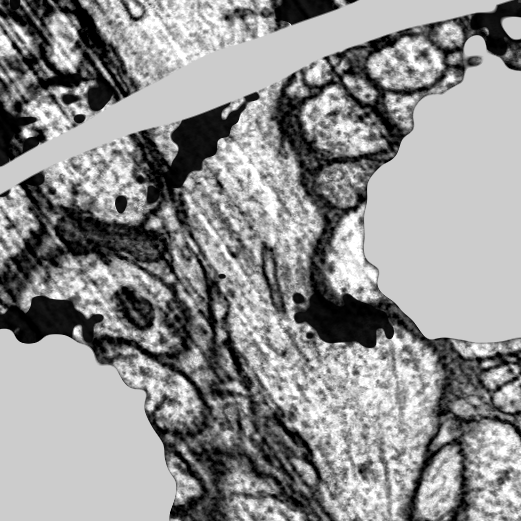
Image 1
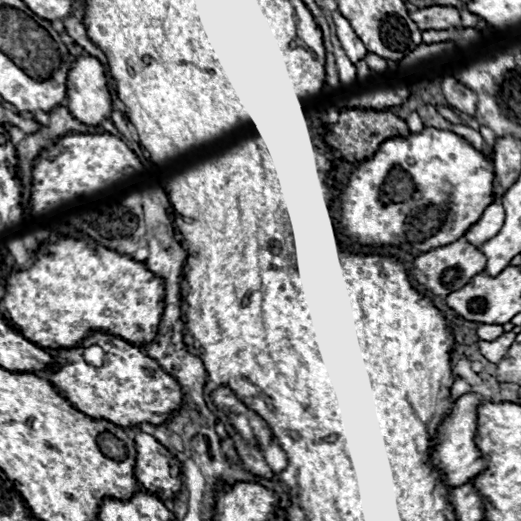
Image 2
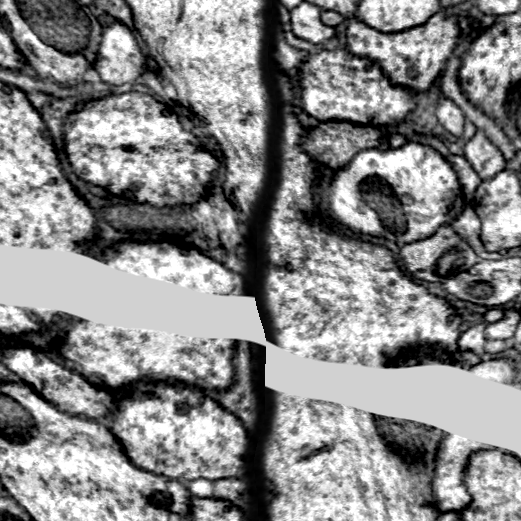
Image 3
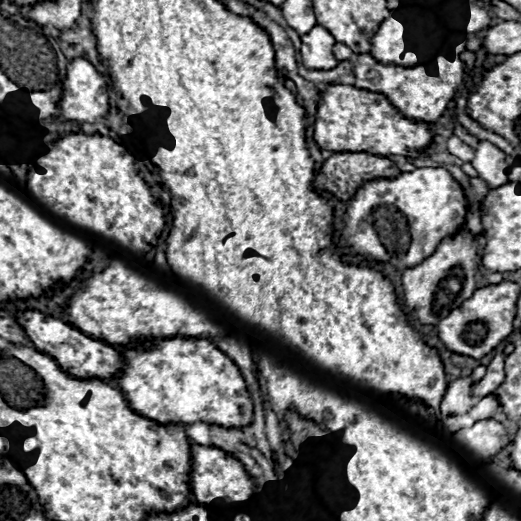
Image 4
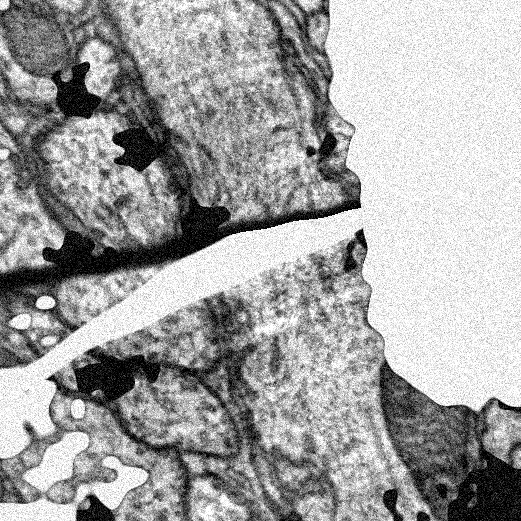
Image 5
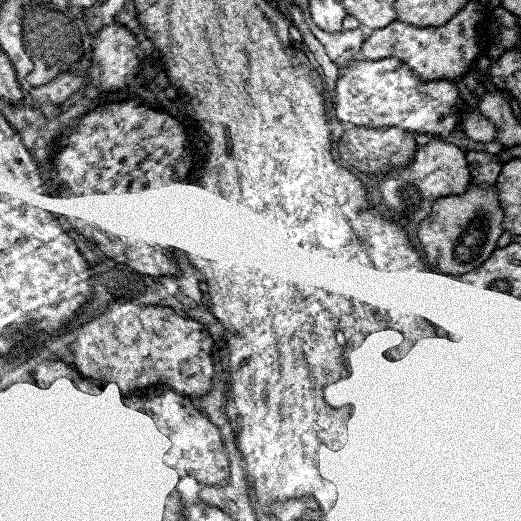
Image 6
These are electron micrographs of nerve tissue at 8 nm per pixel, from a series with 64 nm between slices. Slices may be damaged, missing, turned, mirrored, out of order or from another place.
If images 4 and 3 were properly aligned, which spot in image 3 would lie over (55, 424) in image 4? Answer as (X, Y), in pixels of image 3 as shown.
(57, 465)

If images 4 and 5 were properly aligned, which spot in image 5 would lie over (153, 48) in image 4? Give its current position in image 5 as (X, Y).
(157, 5)

